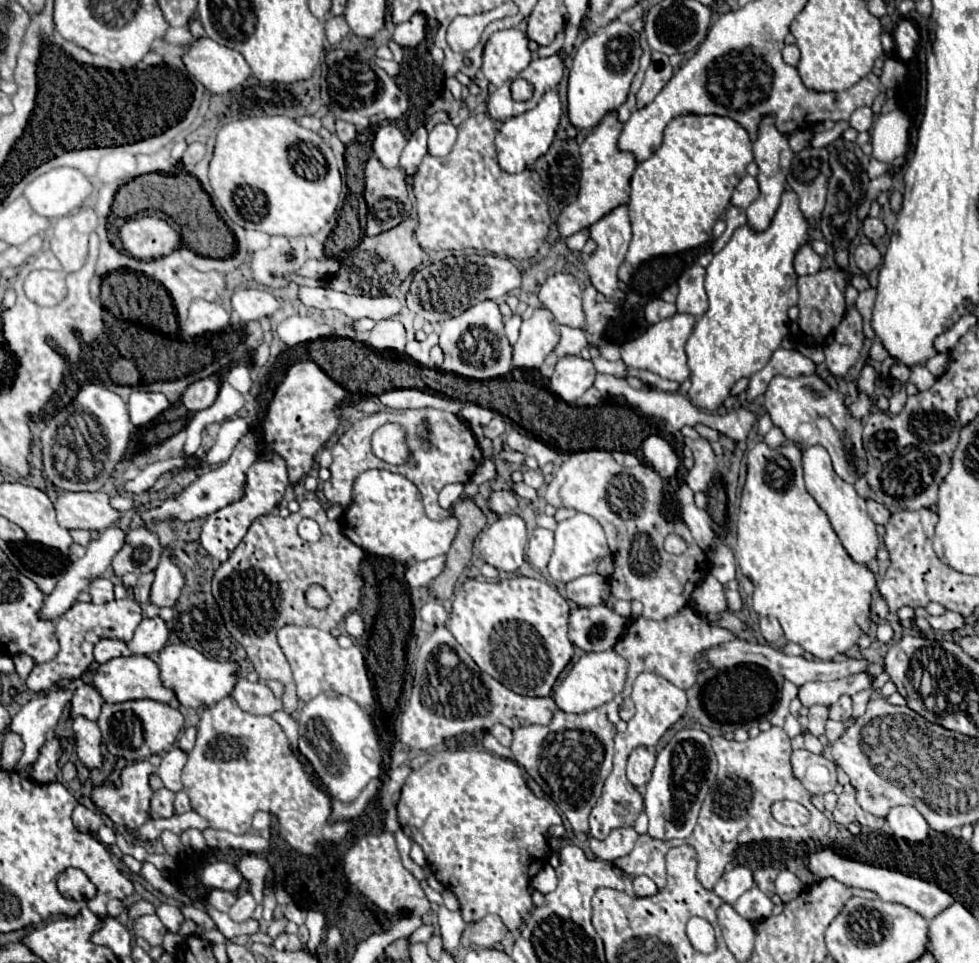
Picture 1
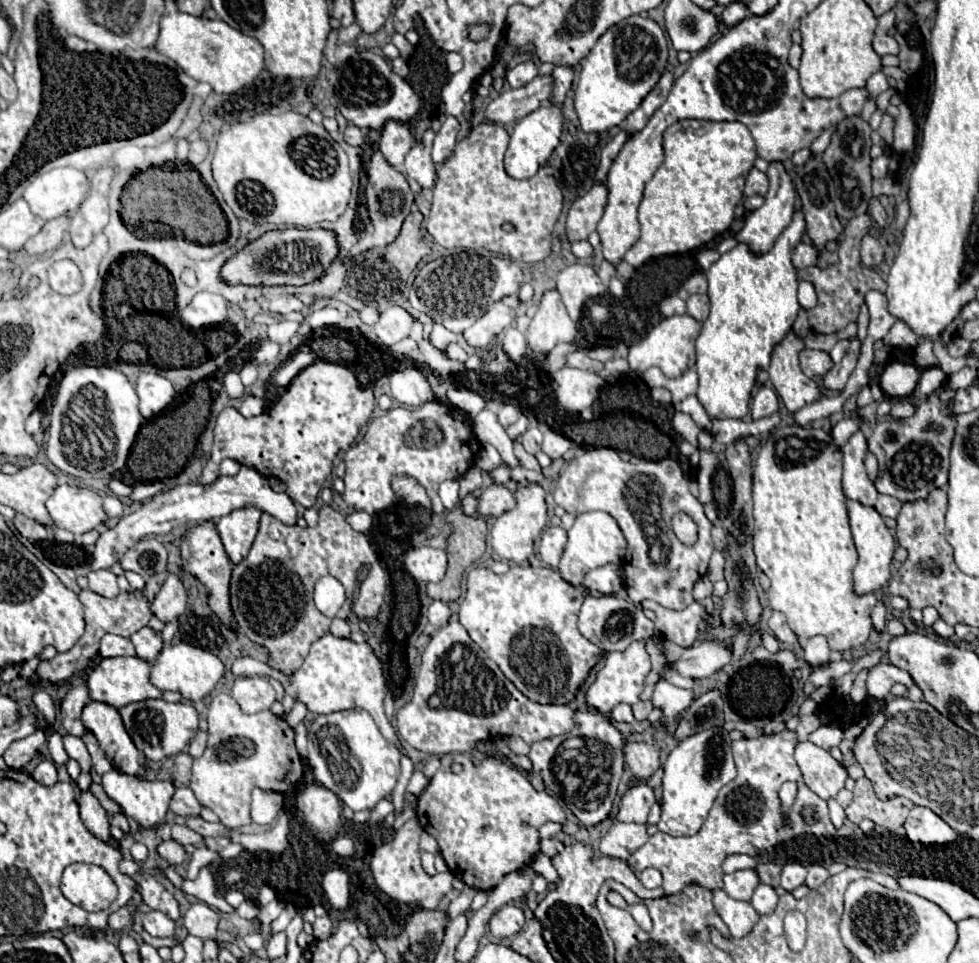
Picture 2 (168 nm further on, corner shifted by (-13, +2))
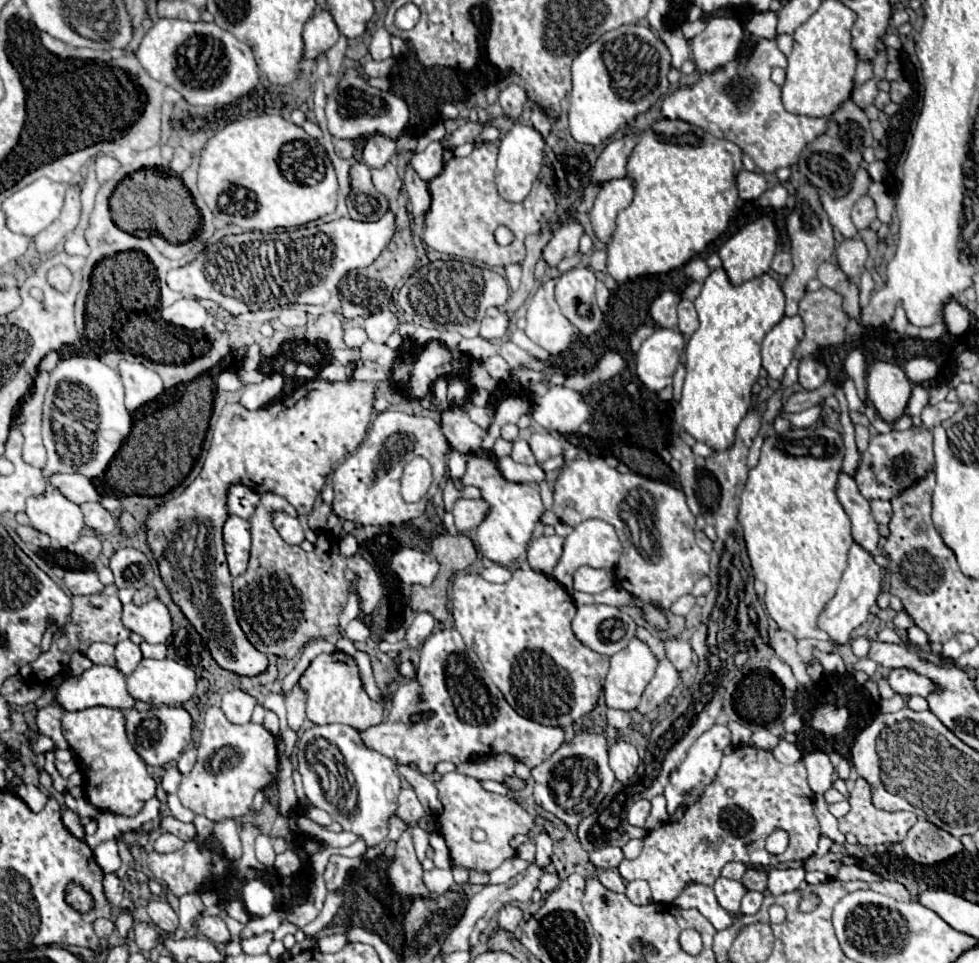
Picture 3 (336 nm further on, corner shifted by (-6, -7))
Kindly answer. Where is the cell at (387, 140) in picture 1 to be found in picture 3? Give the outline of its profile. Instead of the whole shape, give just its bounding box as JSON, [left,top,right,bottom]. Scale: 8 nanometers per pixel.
[363,135,397,167]

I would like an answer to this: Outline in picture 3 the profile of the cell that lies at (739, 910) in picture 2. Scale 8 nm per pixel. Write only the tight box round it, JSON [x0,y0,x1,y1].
[675,885,735,931]

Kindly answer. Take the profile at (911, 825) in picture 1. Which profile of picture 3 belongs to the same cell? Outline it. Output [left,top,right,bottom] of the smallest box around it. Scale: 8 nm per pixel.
[903,819,963,865]

